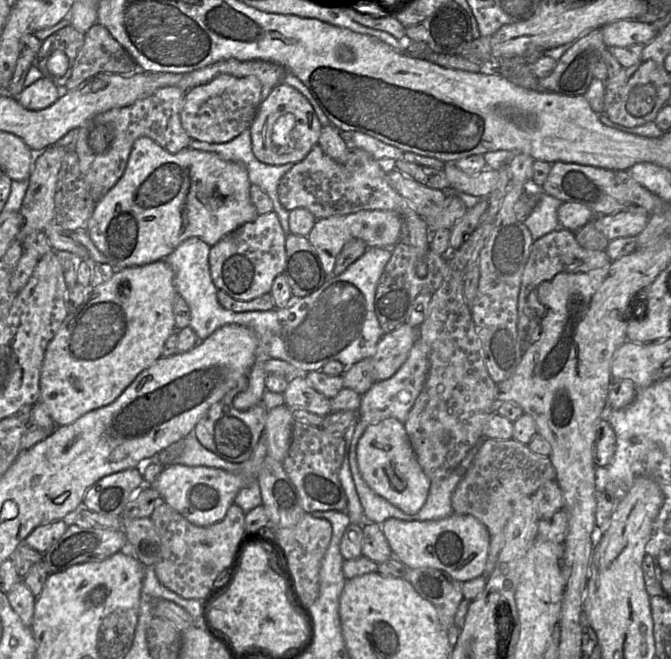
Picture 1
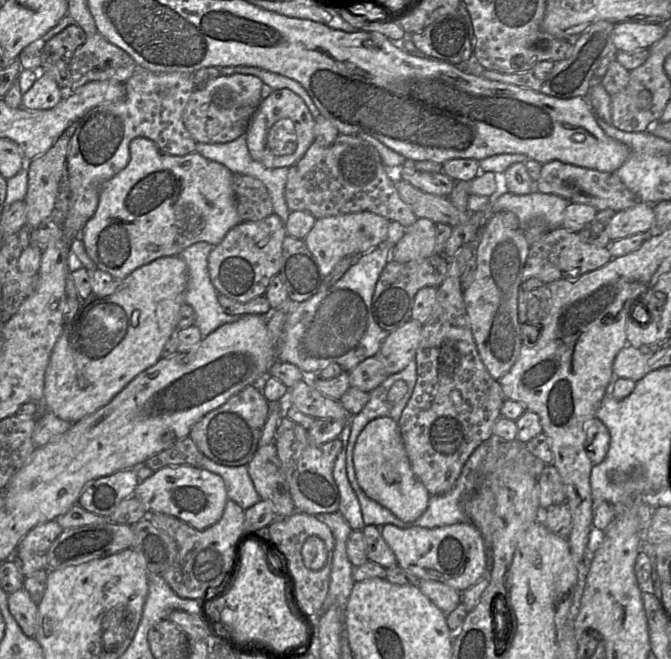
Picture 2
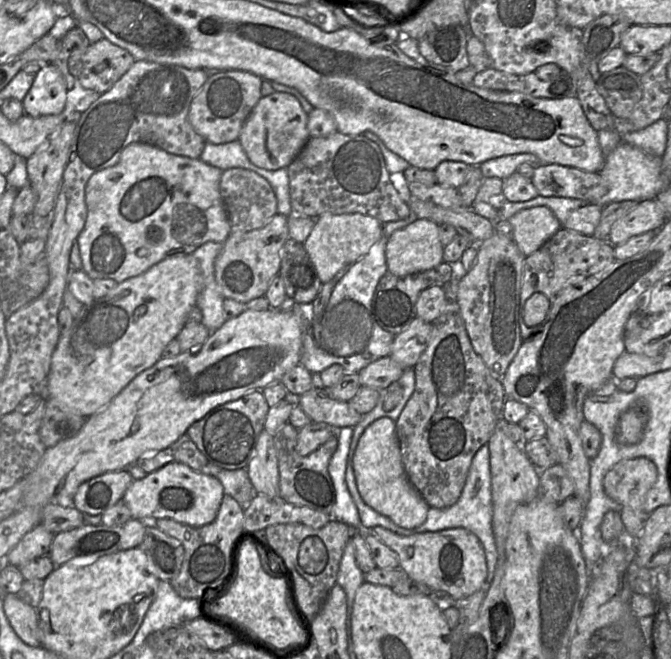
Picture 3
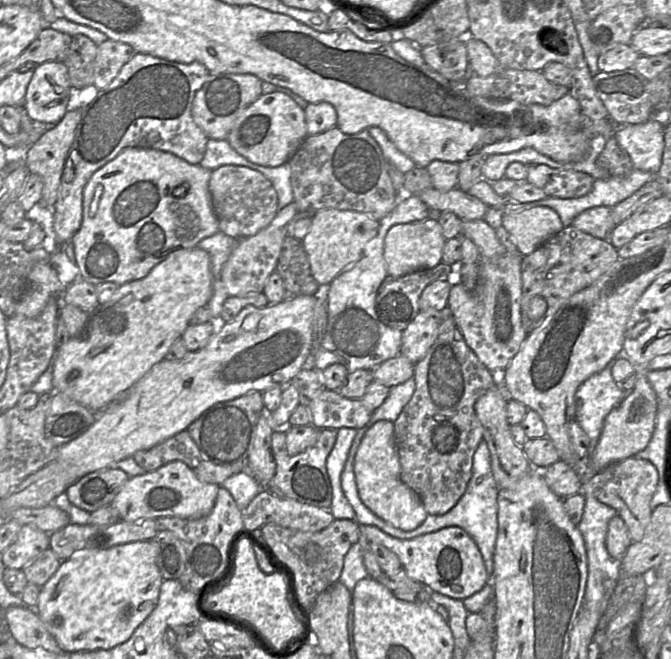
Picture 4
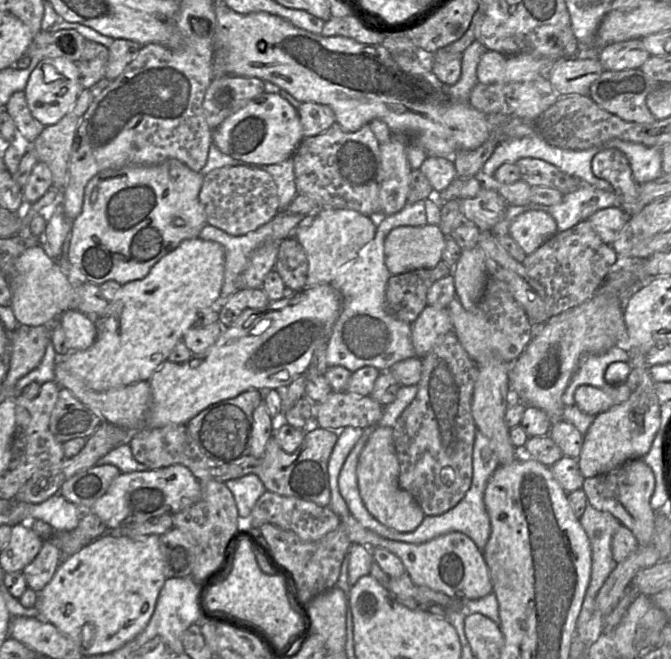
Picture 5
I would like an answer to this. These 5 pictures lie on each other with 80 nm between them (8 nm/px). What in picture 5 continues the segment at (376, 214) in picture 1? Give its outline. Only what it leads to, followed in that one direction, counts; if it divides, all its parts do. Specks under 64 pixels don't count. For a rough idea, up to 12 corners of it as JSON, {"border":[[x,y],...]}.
{"border":[[322,209],[293,237],[307,287],[332,284],[376,233],[377,218]]}

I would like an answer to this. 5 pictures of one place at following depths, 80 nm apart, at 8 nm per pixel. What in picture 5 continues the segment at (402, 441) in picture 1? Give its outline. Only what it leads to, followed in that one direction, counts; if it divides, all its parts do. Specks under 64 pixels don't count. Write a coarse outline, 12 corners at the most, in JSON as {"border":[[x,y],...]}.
{"border":[[378,427],[356,467],[369,513],[400,533],[426,516],[398,484],[393,428]]}

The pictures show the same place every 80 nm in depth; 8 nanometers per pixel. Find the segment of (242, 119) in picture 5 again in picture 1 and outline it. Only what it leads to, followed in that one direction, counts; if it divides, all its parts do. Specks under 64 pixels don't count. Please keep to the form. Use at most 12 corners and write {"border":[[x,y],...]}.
{"border":[[284,83],[261,102],[249,128],[255,157],[296,164],[322,125]]}

